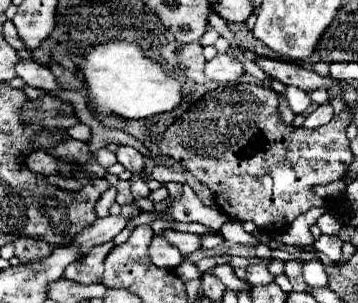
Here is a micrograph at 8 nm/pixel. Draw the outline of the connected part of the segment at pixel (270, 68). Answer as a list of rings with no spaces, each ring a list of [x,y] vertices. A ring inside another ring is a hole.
[[[258,57],[258,65],[272,79],[276,79],[284,85],[294,85],[294,87],[298,87],[306,93],[316,91],[316,89],[330,91],[334,87],[340,87],[340,81],[334,81],[332,77],[320,77],[318,73],[314,73],[312,69],[306,69],[302,65],[276,61],[276,59],[266,59],[266,57]]]

